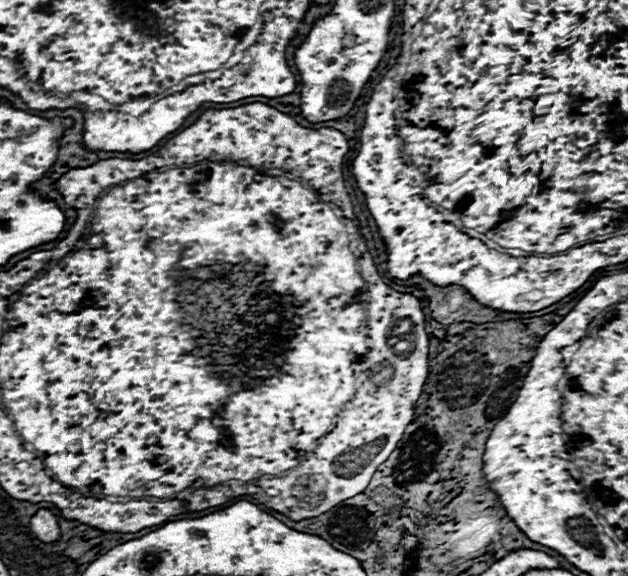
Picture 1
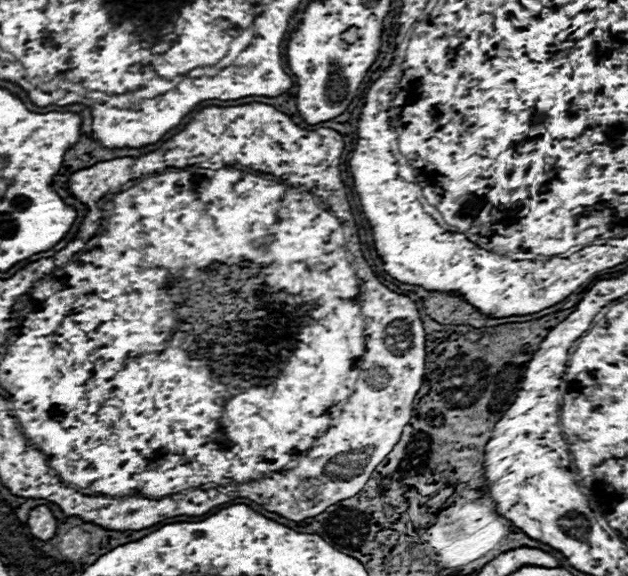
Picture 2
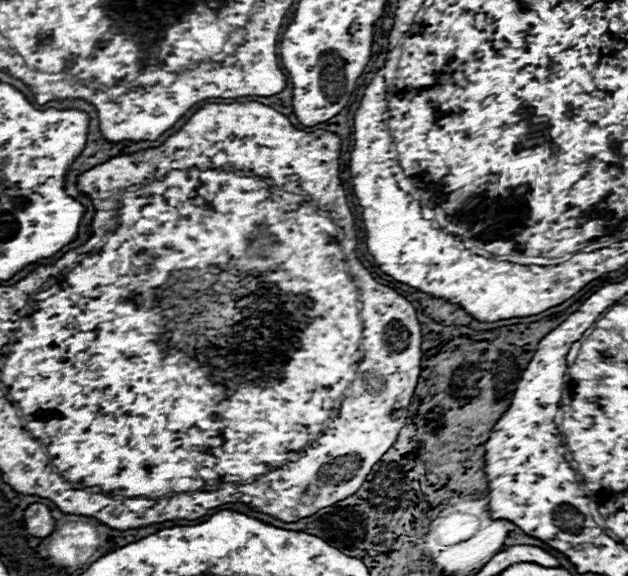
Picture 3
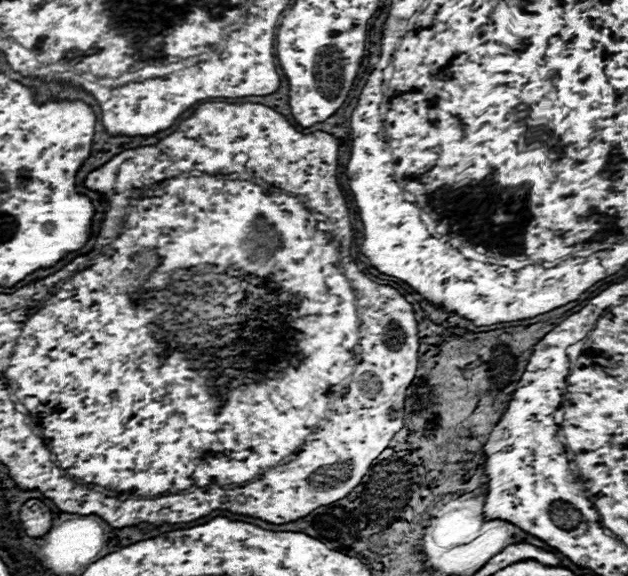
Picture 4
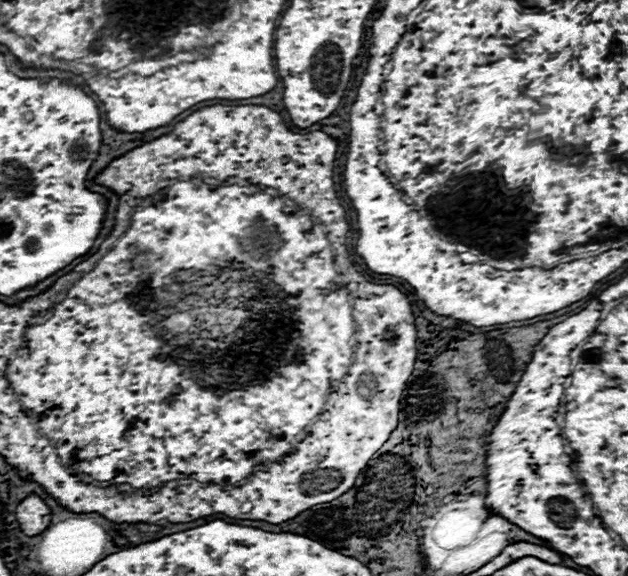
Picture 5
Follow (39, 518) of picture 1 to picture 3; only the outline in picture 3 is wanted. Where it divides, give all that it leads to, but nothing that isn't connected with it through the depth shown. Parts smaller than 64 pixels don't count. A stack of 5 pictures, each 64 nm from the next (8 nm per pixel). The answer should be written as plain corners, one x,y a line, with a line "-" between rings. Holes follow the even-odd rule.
30,504
24,510
24,522
26,522
26,530
36,538
46,538
56,528
56,522
50,514
50,508
44,504

